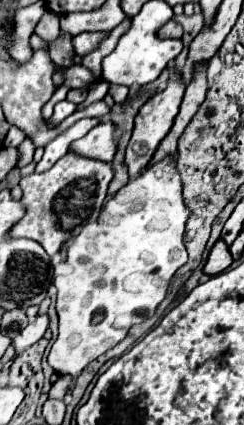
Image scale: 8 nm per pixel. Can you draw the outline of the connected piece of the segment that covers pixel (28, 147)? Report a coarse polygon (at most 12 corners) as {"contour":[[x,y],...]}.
{"contour":[[31,138],[21,142],[19,168],[27,166],[33,160],[35,144]]}

